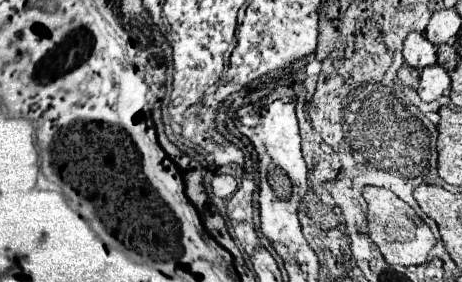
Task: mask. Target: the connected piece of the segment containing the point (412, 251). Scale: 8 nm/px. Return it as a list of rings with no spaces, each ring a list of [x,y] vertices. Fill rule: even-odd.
[[[366,187],[364,199],[368,201],[368,225],[370,225],[370,239],[380,247],[384,259],[390,265],[422,265],[428,259],[430,249],[436,245],[436,239],[430,227],[418,217],[418,213],[396,197],[392,191],[382,187]]]

